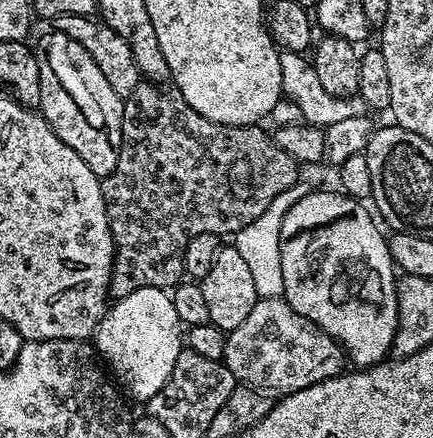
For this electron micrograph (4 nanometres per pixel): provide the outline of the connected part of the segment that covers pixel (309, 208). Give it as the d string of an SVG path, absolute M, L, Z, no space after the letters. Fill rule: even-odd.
M308 190L295 204L289 213L285 213L285 221L281 221L281 237L279 238L279 252L281 253L281 277L283 278L282 298L286 299L287 304L301 317L316 323L329 337L333 337L343 349L343 354L348 360L351 359L356 368L372 367L374 363L384 362L391 355L391 346L393 337L397 333L399 324L399 310L397 309L397 293L395 284L397 282L397 268L395 262L391 260L389 245L387 244L388 236L379 232L380 224L376 216L370 210L366 211L364 204L358 199L351 198L350 195L344 195L342 190L335 191L310 191Z

